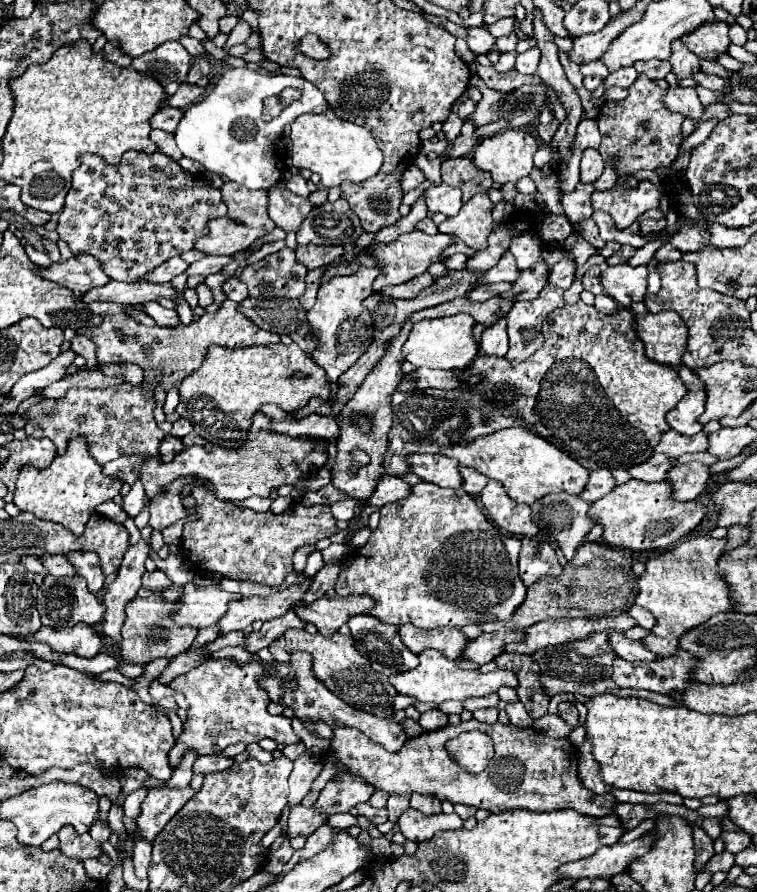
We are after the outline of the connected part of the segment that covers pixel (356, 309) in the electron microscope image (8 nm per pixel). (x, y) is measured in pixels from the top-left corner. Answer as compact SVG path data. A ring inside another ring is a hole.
M359 268L359 272L351 276L337 276L327 284L321 284L315 306L307 312L307 320L317 334L319 348L313 352L313 360L327 372L329 382L337 382L337 378L347 372L369 348L371 344L371 314L363 306L363 300L373 292L371 284L379 276L379 270Z

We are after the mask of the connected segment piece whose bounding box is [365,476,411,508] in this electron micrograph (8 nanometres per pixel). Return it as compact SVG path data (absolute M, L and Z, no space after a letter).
M383 476L373 492L373 496L365 502L371 506L385 506L387 502L395 502L395 500L403 500L411 494L411 486L407 482L403 482L401 478L393 478L393 476Z

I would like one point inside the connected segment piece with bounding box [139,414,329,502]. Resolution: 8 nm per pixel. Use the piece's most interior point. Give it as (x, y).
(268, 461)

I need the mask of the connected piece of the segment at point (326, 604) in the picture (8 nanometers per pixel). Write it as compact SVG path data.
M323 596L309 606L295 606L293 610L305 622L313 622L323 636L333 636L351 616L371 614L375 600L371 596Z

